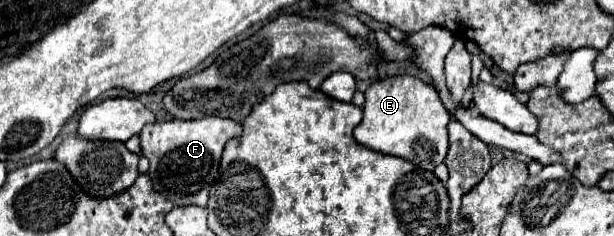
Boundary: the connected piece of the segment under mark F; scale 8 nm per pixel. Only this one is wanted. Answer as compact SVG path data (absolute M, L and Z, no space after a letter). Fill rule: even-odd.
M207 116L201 120L163 120L147 124L141 138L141 154L149 160L149 176L155 190L175 206L205 206L209 188L215 182L223 146L229 138L241 134L241 124L229 118Z

